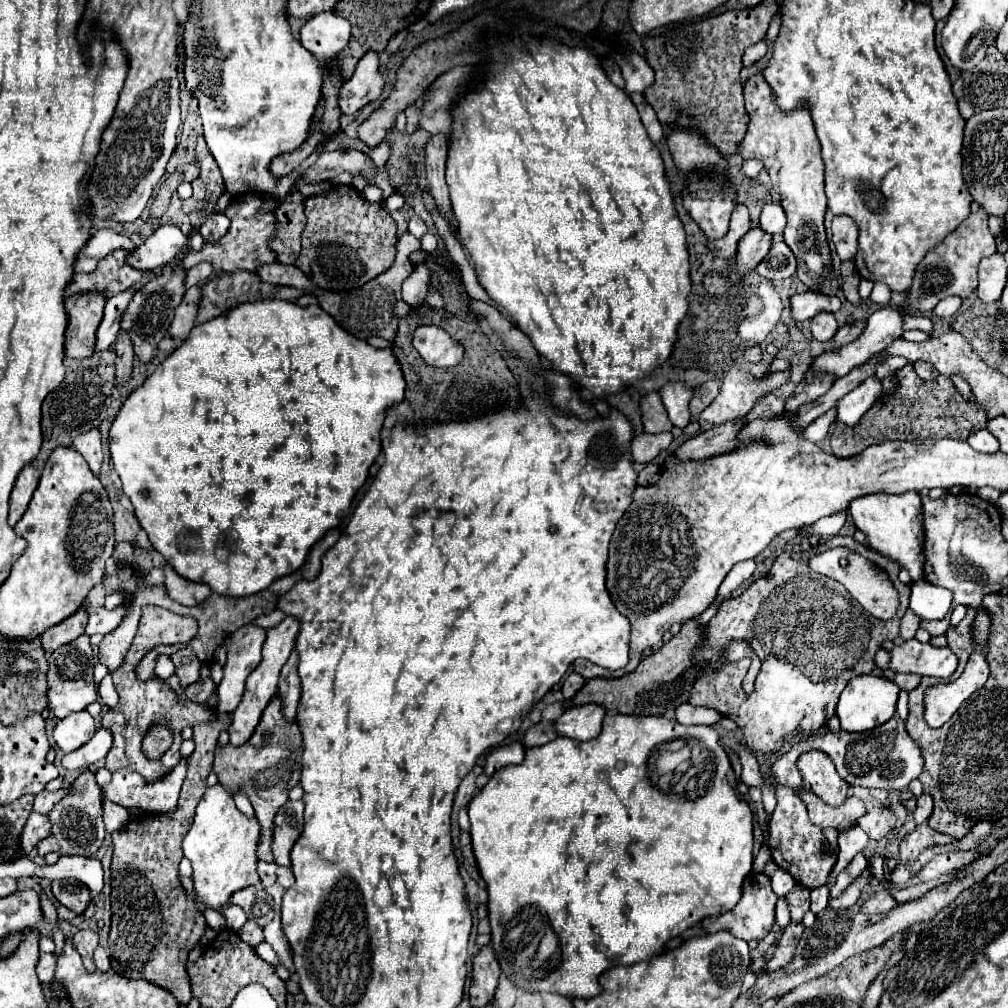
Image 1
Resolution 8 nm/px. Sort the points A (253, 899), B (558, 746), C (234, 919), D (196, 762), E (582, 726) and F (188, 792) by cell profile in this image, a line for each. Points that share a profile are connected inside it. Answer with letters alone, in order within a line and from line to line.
A
B
C
D F
E

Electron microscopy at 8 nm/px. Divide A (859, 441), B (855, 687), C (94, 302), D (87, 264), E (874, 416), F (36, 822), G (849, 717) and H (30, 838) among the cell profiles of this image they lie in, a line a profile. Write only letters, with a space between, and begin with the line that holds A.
A E
B G
C
D
F H

